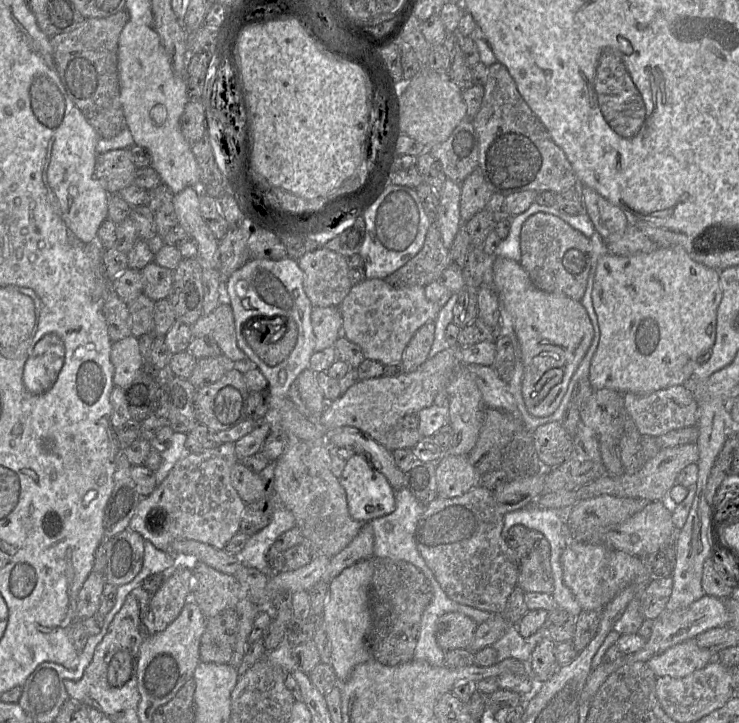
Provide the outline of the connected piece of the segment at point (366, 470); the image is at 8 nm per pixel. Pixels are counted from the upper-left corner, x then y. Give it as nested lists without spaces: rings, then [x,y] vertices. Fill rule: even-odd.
[[[354,454],[346,460],[339,481],[345,489],[351,517],[361,523],[386,516],[396,508],[395,490],[362,455]]]

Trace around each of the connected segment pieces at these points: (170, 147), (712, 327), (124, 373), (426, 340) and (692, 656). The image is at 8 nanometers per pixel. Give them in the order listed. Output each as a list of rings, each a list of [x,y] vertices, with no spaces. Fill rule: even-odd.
[[[131,20],[124,26],[118,40],[118,80],[126,126],[132,134],[134,144],[145,148],[151,155],[150,166],[157,171],[162,183],[174,195],[186,187],[199,188],[200,168],[192,152],[192,145],[185,139],[180,127],[180,118],[190,99],[186,77],[174,72],[170,57],[153,26]]]
[[[658,247],[649,253],[632,256],[619,256],[612,253],[603,255],[599,260],[592,290],[593,308],[596,312],[600,328],[600,340],[590,365],[589,381],[593,391],[611,389],[618,393],[648,395],[655,391],[676,385],[688,385],[693,373],[700,363],[706,363],[715,343],[717,330],[717,311],[723,297],[719,271],[693,260],[682,247]]]
[[[134,335],[113,342],[110,359],[114,366],[114,386],[121,388],[133,382],[145,361],[139,350],[138,338]]]
[[[428,322],[419,328],[405,348],[401,362],[404,372],[416,370],[429,358],[434,342],[435,322]]]
[[[695,639],[670,647],[646,662],[657,677],[683,678],[704,668],[716,655],[700,648]]]

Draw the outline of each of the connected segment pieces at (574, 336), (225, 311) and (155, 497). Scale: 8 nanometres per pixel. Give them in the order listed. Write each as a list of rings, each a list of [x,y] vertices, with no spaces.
[[[497,257],[493,263],[494,290],[511,315],[523,363],[522,395],[529,413],[542,418],[552,415],[567,392],[569,383],[589,350],[594,328],[583,305],[564,294],[548,293],[534,286],[519,262]]]
[[[222,301],[211,313],[203,314],[191,325],[193,337],[212,338],[230,361],[246,358],[236,340],[235,319],[231,305]]]
[[[231,442],[199,453],[190,452],[150,495],[141,498],[129,528],[162,551],[169,552],[170,544],[176,539],[196,540],[224,549],[239,532],[246,506],[231,484],[231,470],[237,462],[235,445]]]

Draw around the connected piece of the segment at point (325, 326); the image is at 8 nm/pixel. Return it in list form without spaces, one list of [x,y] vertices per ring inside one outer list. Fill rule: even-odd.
[[[313,307],[311,322],[315,336],[315,351],[334,346],[342,335],[342,316],[338,307]]]

